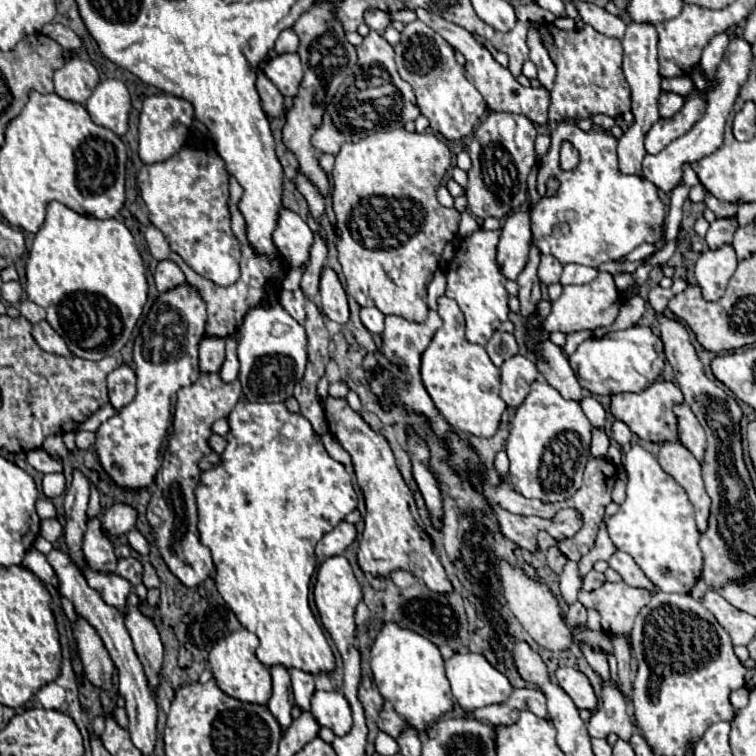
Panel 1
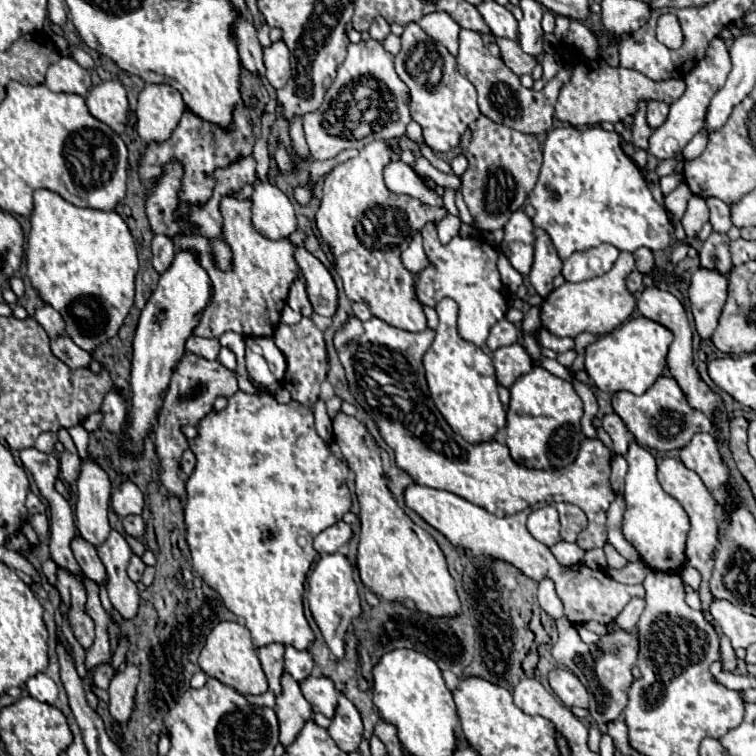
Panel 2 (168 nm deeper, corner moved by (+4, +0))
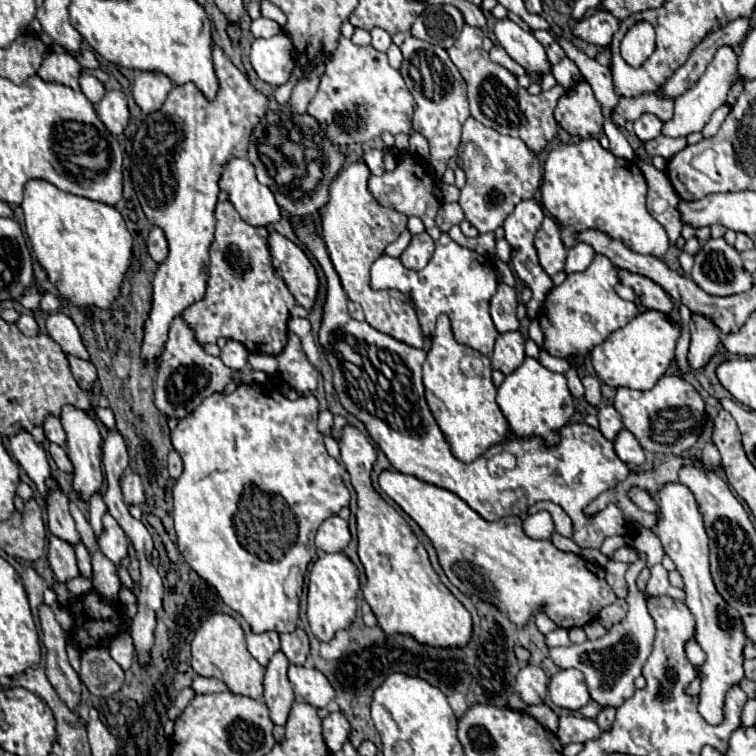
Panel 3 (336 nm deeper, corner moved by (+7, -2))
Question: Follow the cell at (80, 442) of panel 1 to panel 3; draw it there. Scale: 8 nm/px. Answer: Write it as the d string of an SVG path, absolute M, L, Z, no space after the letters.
M98 407L95 410L95 413L96 418L100 420L104 425L106 425L109 429L116 427L115 416L111 409Z

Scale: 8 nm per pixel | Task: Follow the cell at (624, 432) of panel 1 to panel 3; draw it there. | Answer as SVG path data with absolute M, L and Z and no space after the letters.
M605 405L605 407L599 409L597 417L599 417L599 431L601 431L609 441L613 441L615 435L623 429L621 415L617 413L617 409L615 409L613 405Z

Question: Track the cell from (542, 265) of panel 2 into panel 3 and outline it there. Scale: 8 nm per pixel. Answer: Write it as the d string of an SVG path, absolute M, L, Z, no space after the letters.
M549 215L543 219L541 229L535 235L535 247L539 253L541 267L547 271L547 275L555 275L563 271L565 259L567 259L567 249L561 241L561 227L555 219Z

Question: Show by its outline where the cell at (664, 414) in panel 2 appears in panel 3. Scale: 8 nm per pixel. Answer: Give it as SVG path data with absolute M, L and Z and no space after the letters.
M663 375L649 391L633 391L627 387L619 387L613 405L621 413L623 425L649 453L681 455L697 443L703 431L705 403L695 391L695 387L679 375Z

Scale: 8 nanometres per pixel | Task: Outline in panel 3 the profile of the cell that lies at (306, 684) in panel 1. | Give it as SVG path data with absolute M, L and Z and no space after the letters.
M297 627L293 633L281 633L281 651L295 665L305 665L309 655L309 639L307 633Z

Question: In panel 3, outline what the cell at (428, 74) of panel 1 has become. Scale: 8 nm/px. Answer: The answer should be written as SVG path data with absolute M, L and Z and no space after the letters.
M407 37L405 43L401 45L403 51L403 65L401 65L401 75L411 91L411 95L417 101L417 111L413 115L413 129L421 133L429 141L431 157L429 165L439 179L445 169L447 161L457 153L459 143L461 143L461 127L465 119L469 117L469 103L467 103L467 87L449 59L447 51L439 45L423 43L421 39Z

